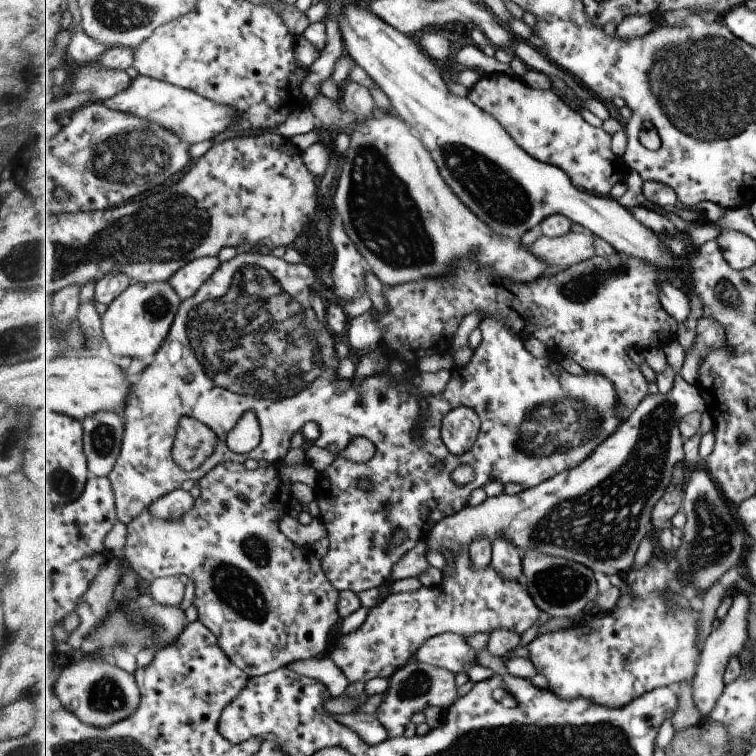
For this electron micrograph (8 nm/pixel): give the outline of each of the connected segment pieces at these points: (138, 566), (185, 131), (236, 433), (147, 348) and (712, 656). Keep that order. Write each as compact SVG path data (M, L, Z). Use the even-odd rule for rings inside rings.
M285 459L278 464L269 464L267 467L257 467L256 469L247 468L247 464L236 463L233 461L220 462L215 465L209 474L206 474L199 482L200 495L194 504L194 509L187 512L186 515L176 519L162 519L154 516L147 508L143 514L139 515L133 523L127 525L127 536L125 544L125 560L130 564L135 574L140 578L142 584L148 585L150 582L161 577L179 576L185 574L192 579L195 586L195 599L193 604L198 608L199 620L211 629L211 632L218 636L219 644L222 649L230 656L239 668L242 668L249 676L258 677L267 673L279 670L281 667L287 667L288 664L296 660L314 659L327 655L329 642L331 642L331 632L343 620L338 611L338 602L340 592L330 581L330 577L323 570L322 561L317 560L317 556L311 551L299 548L280 528L281 515L285 514L285 505L293 497L292 484L305 483L314 486L319 482L319 472L310 466L290 465ZM237 496L243 496L246 501L241 501Z
M147 75L136 76L128 89L102 103L110 109L163 125L167 130L180 136L181 141L190 145L203 140L213 140L217 134L225 132L237 121L236 110L233 107L217 104L196 92Z
M247 411L228 434L228 448L236 453L255 450L262 441L262 428L255 411Z
M169 281L134 282L114 303L107 306L102 317L103 332L110 352L137 359L154 356L168 340L182 302L179 293Z
M737 592L733 596L733 603L726 616L720 621L720 625L711 633L707 639L706 645L702 650L702 657L698 666L698 671L694 676L693 688L696 705L704 716L704 721L708 719L707 714L711 712L726 687L723 682L725 670L735 656L739 658L740 654L746 649L750 642L750 595Z

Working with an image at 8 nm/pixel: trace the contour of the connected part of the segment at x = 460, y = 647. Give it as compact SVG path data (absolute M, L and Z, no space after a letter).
M448 632L429 639L416 655L416 660L440 666L457 674L464 672L473 683L488 681L496 675L491 668L477 662L477 652L469 646L467 637Z

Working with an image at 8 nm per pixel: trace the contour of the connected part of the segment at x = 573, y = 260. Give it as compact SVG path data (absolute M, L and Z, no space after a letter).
M571 230L560 237L542 234L531 246L531 250L548 266L559 266L559 268L566 269L594 258L596 236L595 233L588 230L583 232Z

